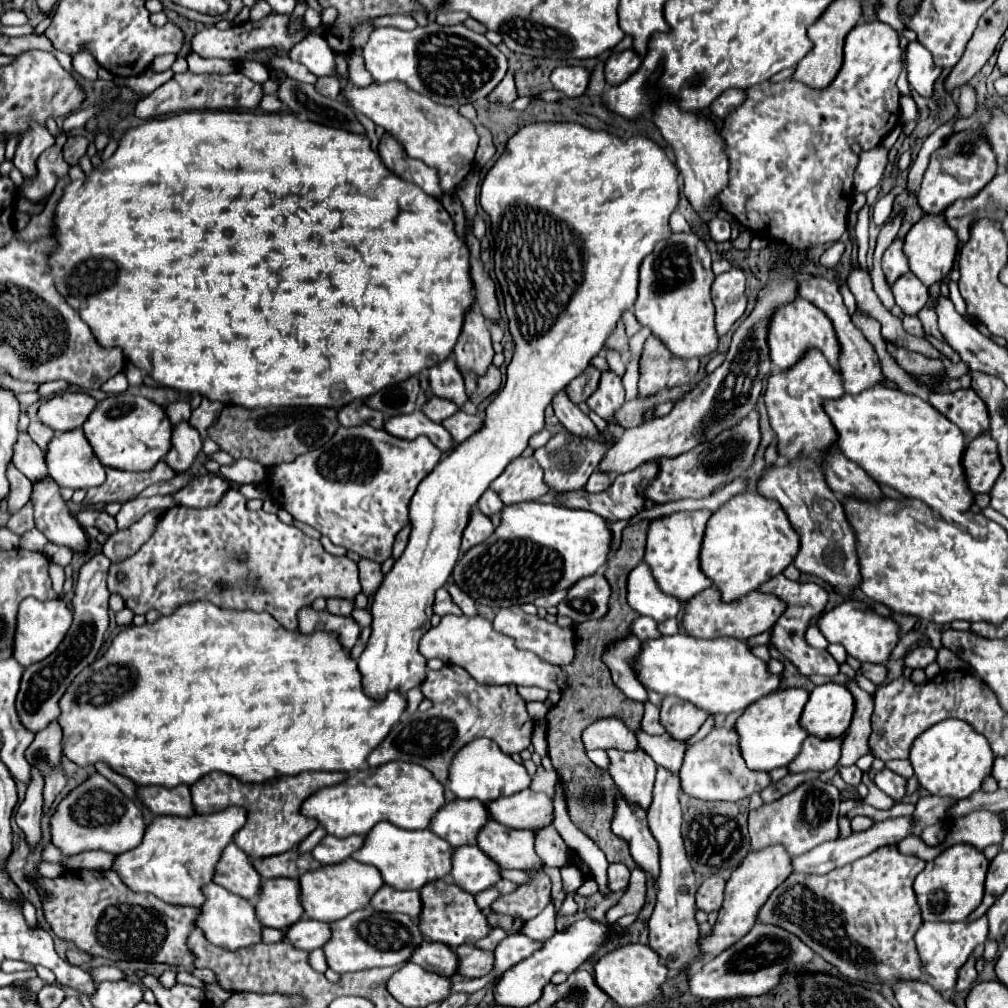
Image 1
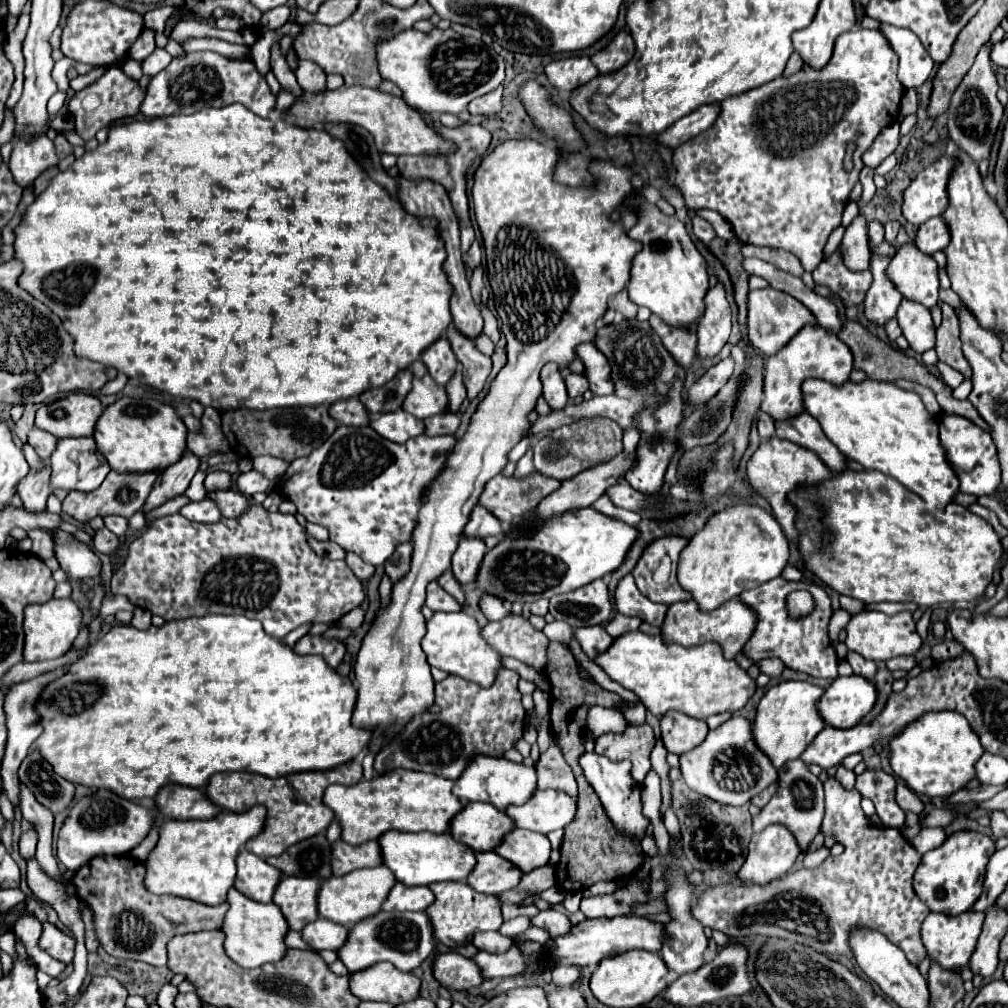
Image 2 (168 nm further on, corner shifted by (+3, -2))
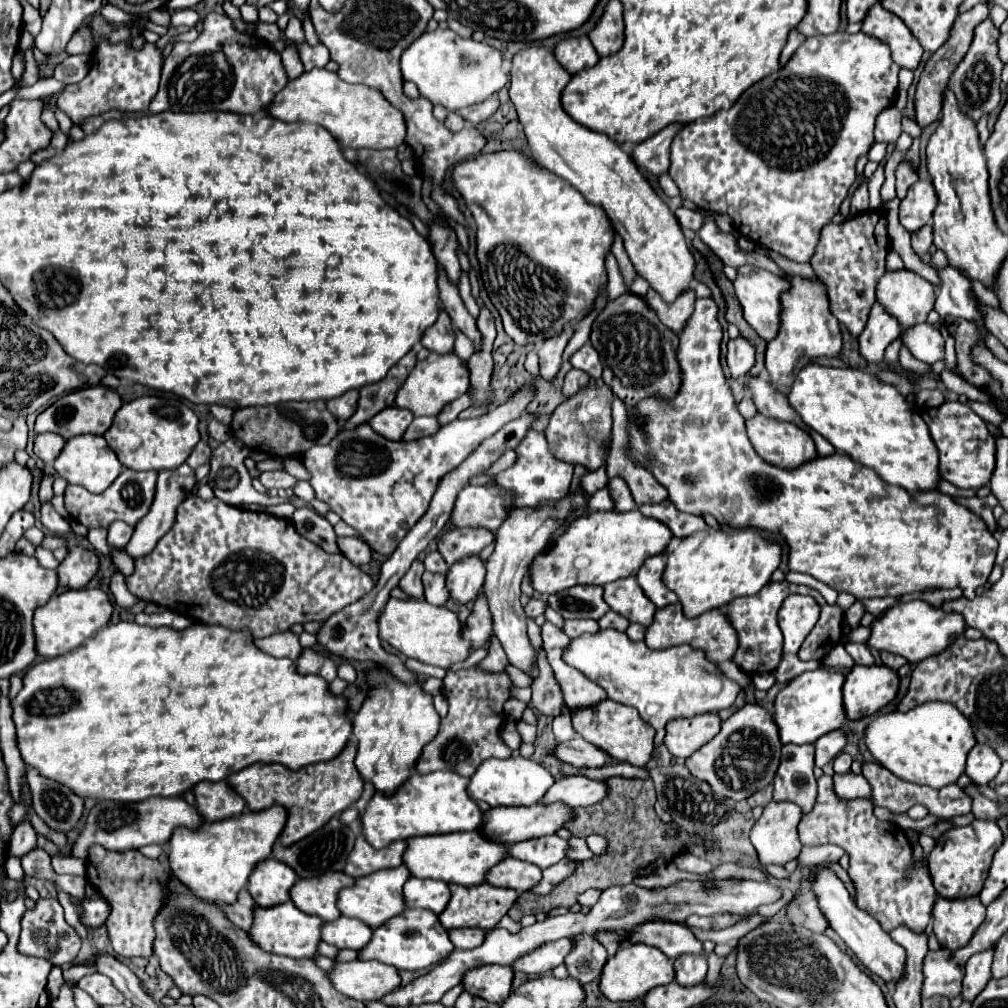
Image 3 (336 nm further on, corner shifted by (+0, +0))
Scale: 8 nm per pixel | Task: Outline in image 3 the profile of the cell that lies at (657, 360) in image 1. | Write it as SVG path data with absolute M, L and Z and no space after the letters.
M648 291L648 295L644 297L648 307L652 311L656 311L658 319L668 327L672 329L674 333L680 333L680 329L684 329L684 323L688 323L688 317L692 315L692 309L694 309L694 291L686 291L682 293L674 303L664 303L660 299L658 293L654 291Z

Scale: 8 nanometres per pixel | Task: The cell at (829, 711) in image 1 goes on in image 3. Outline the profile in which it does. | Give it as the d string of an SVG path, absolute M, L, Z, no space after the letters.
M886 665L852 667L842 687L844 711L848 719L854 721L870 717L884 705L892 703L898 693L898 685L898 673Z

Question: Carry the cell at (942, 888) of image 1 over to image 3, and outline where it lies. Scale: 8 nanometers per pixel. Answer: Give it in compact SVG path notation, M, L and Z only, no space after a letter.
M976 819L972 825L966 827L952 827L948 829L928 855L928 867L932 875L932 885L940 897L948 899L964 899L974 897L982 891L984 879L988 877L988 869L992 863L994 853L1002 845L1004 837L996 821L980 821Z

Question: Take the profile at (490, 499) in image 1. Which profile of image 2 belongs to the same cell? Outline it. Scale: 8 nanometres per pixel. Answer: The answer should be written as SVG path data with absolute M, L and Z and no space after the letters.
M475 507L471 513L469 523L465 525L463 533L469 539L485 539L489 535L501 535L503 527L499 523L499 519L493 519L493 515L489 515L489 511L485 511L483 507Z

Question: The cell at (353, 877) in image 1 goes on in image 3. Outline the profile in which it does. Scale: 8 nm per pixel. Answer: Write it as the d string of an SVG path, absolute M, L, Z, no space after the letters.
M404 865L396 869L382 869L376 873L370 873L368 877L358 877L352 887L344 887L338 893L338 911L344 917L354 917L364 921L368 927L378 927L380 923L386 923L394 915L402 913L406 909L404 897L402 897L402 885L410 877L408 869Z

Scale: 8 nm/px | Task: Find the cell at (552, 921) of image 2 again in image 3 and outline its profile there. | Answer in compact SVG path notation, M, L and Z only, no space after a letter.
M572 935L572 953L564 959L570 977L580 983L588 983L600 977L602 967L606 963L606 949L592 935Z

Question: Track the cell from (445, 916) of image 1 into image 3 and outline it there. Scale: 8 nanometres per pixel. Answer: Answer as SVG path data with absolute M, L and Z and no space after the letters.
M483 882L474 887L464 887L464 885L449 884L450 903L446 905L446 909L438 915L440 923L446 929L458 929L458 927L480 927L480 929L494 929L500 919L508 913L508 909L514 905L514 901L518 899L518 893L512 889L500 889L500 887L492 887L488 883Z

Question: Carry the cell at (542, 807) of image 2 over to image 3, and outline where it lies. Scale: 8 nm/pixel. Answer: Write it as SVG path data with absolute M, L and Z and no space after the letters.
M564 777L548 789L542 805L564 803L568 807L586 807L602 801L606 797L608 787L602 781L590 781L586 777Z

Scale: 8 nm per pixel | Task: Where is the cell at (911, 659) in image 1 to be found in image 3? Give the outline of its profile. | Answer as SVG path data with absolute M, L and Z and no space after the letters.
M880 653L880 657L882 657L882 663L886 665L886 667L890 667L890 669L894 669L894 671L898 671L902 665L906 665L908 663L908 659L904 659L904 657L900 657L900 655L892 655L892 653Z

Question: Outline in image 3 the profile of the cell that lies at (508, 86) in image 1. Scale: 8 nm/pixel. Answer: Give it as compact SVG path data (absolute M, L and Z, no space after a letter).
M492 95L492 97L488 97L488 101L482 101L480 105L472 105L472 107L468 107L468 109L462 109L460 115L462 115L466 121L478 125L478 123L486 121L488 117L492 117L492 113L496 113L498 107L500 107L500 101L498 101L496 95Z

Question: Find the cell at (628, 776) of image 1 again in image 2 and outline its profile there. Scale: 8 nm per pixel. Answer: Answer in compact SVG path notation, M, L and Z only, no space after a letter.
M629 725L623 733L603 733L595 739L595 753L605 755L613 761L629 759L633 763L631 773L637 783L643 783L647 771L651 769L649 755L655 745L655 733L651 725Z

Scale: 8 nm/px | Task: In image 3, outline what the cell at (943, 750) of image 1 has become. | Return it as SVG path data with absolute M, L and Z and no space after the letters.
M926 702L912 711L892 711L876 717L866 729L866 745L870 753L896 777L942 789L958 781L966 769L966 757L976 745L972 725L950 703Z

